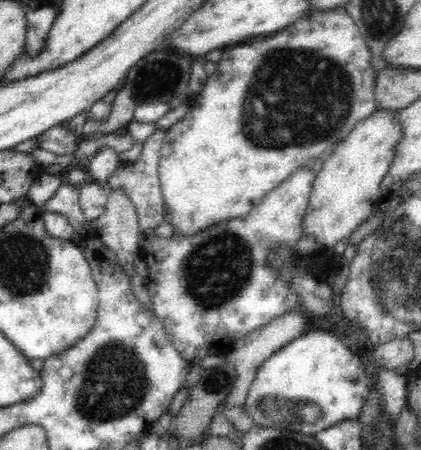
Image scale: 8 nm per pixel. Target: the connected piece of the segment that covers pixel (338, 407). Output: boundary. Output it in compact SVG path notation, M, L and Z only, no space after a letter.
M308 331L301 337L290 341L278 349L264 364L258 368L252 389L256 395L248 397L240 408L242 413L251 418L254 426L268 425L271 417L260 411L256 404L262 399L288 399L298 403L316 403L320 406L320 417L314 422L302 422L301 425L280 423L280 427L302 431L302 433L318 433L345 419L357 419L364 399L369 393L372 383L371 372L360 361L356 353L352 353L342 341L328 331Z

